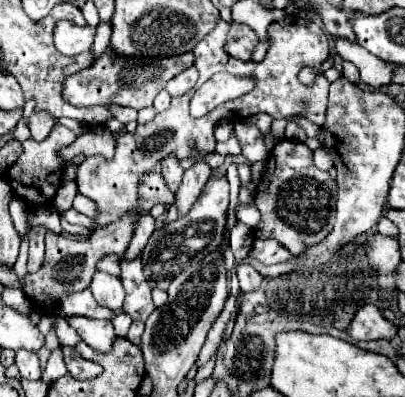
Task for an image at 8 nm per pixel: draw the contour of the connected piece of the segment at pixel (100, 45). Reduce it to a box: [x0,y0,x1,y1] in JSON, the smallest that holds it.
[91,21,111,61]

